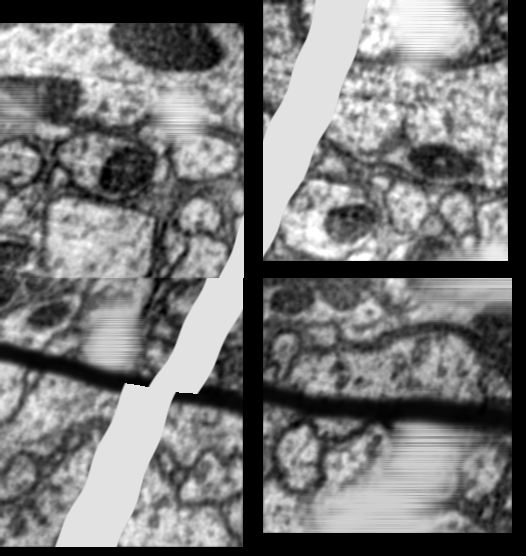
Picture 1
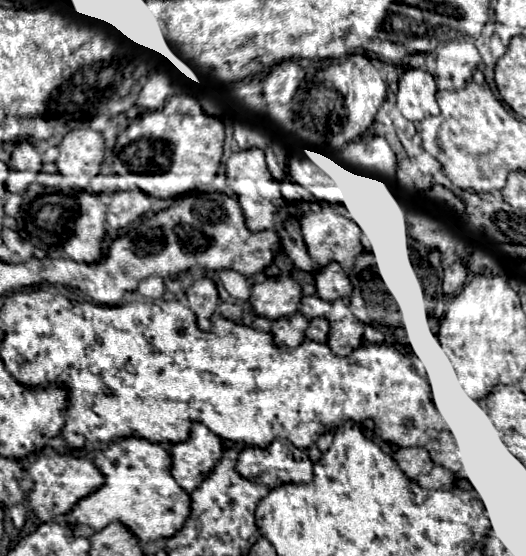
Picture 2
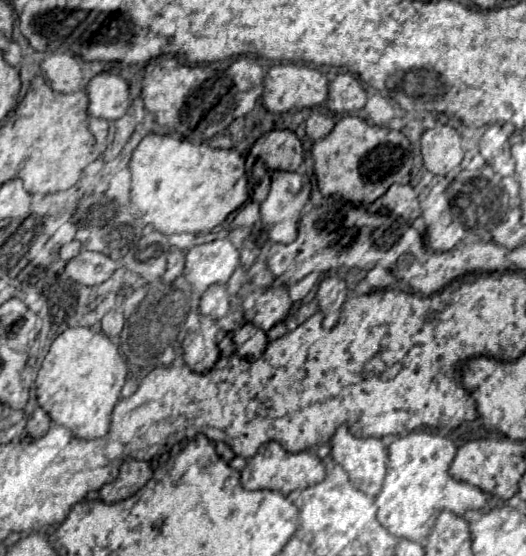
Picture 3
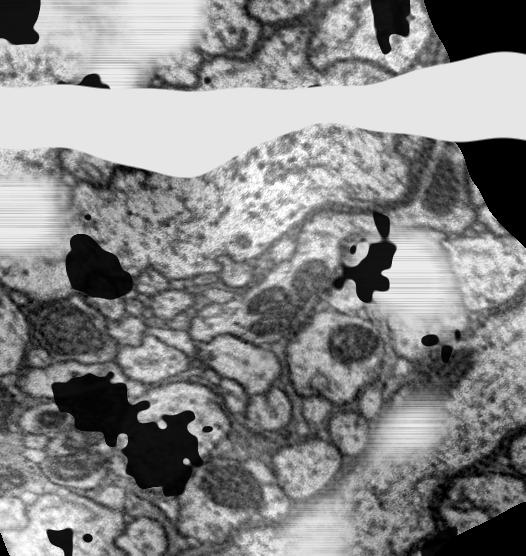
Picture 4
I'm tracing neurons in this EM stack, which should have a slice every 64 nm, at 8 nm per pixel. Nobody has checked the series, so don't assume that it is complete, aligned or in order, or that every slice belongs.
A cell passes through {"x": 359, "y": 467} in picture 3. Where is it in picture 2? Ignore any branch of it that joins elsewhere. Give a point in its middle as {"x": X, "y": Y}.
{"x": 193, "y": 461}

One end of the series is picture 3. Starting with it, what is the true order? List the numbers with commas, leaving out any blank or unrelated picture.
3, 2, 4, 1

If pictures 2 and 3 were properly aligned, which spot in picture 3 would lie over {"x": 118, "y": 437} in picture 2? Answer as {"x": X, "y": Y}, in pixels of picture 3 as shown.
{"x": 427, "y": 427}

